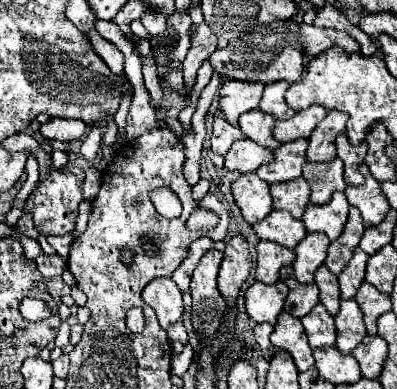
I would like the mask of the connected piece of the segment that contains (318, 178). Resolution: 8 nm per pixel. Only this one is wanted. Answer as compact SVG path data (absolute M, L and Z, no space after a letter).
M339 158L327 164L307 162L303 166L303 178L311 186L311 204L327 204L333 192L345 190L343 162Z

